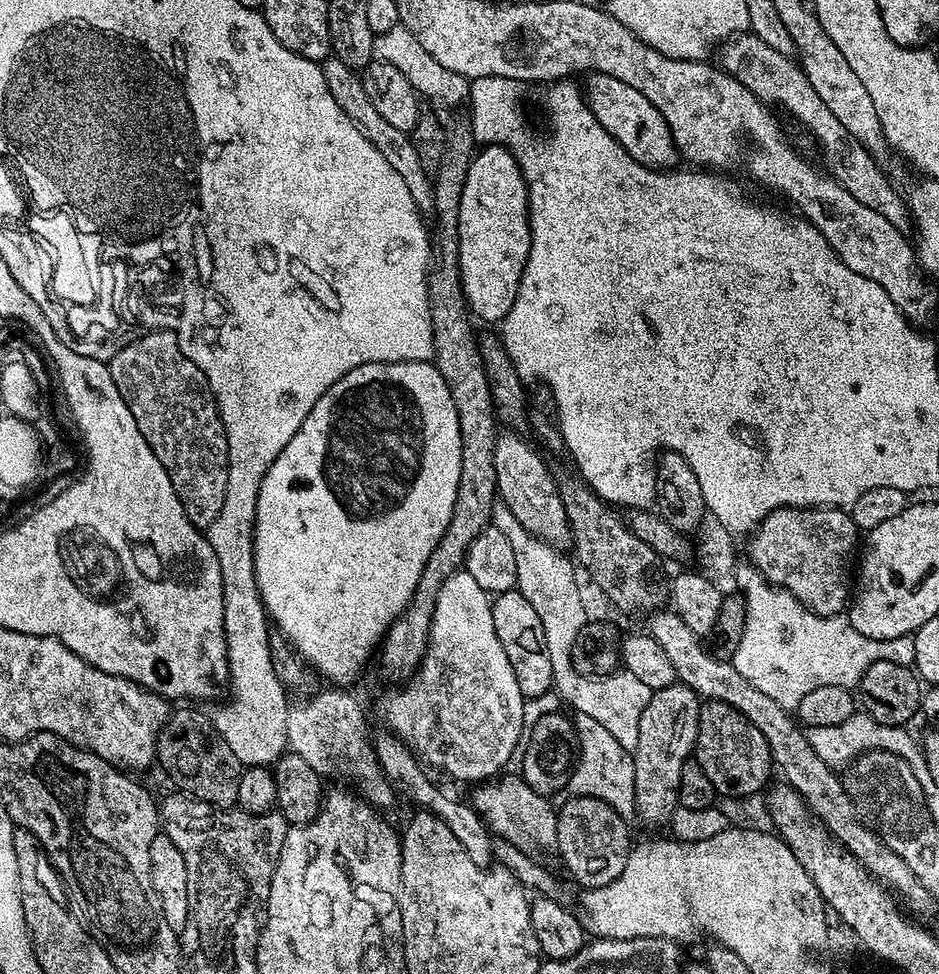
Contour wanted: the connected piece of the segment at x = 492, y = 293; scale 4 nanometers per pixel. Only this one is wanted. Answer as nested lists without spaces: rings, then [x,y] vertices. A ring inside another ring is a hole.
[[[502,144],[481,147],[472,157],[470,170],[466,174],[466,186],[462,186],[462,206],[458,206],[458,254],[460,281],[469,313],[477,321],[485,320],[488,324],[503,322],[510,306],[514,306],[522,270],[530,254],[530,222],[528,184],[512,152]]]

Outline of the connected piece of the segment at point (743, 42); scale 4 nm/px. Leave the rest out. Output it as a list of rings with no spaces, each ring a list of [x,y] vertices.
[[[751,34],[733,35],[723,45],[722,51],[724,53],[718,60],[719,67],[729,72],[738,82],[742,82],[742,86],[746,86],[746,90],[753,92],[760,100],[771,102],[773,105],[775,105],[774,103],[781,104],[806,131],[812,132],[813,138],[820,143],[820,148],[824,151],[825,165],[823,164],[823,167],[829,176],[840,183],[842,190],[846,190],[846,194],[858,198],[858,202],[862,202],[862,206],[870,206],[874,210],[878,210],[878,214],[882,214],[882,218],[886,218],[886,222],[890,222],[895,228],[904,230],[907,229],[907,224],[909,227],[910,213],[905,193],[903,191],[899,192],[892,185],[891,178],[880,169],[881,161],[868,152],[866,146],[862,146],[862,142],[855,140],[846,130],[846,126],[842,126],[842,122],[838,122],[838,118],[834,118],[834,114],[830,114],[830,109],[822,103],[822,98],[818,98],[814,86],[810,86],[810,78],[806,78],[803,68],[793,57],[778,54],[778,50],[766,46],[766,42],[762,42],[762,38]]]

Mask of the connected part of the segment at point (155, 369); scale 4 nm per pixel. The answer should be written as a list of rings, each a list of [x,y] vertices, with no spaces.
[[[149,330],[143,336],[137,336],[134,342],[122,346],[107,365],[114,386],[118,386],[118,394],[122,394],[130,414],[134,414],[134,422],[138,422],[138,430],[142,430],[142,438],[146,438],[158,462],[162,462],[166,474],[170,474],[170,482],[182,502],[182,510],[186,510],[186,518],[190,518],[196,528],[207,530],[220,519],[222,502],[226,502],[228,439],[216,400],[206,382],[206,374],[202,374],[186,354],[182,354],[178,338],[167,330]]]

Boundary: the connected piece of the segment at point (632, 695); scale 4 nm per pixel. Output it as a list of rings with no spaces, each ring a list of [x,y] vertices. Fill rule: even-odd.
[[[504,503],[493,505],[491,525],[504,532],[506,539],[510,541],[516,561],[516,588],[526,598],[526,602],[534,606],[534,611],[542,621],[542,630],[546,634],[546,654],[550,654],[554,690],[538,694],[538,698],[525,700],[524,726],[532,729],[538,718],[546,718],[546,714],[561,711],[561,696],[572,707],[573,713],[581,712],[594,718],[594,722],[599,722],[603,728],[610,730],[612,737],[627,752],[635,752],[638,746],[638,718],[642,718],[642,710],[646,710],[646,702],[650,702],[653,691],[650,686],[642,686],[642,682],[638,682],[634,674],[623,670],[606,676],[583,676],[578,674],[578,670],[574,670],[574,642],[589,616],[584,609],[584,600],[580,597],[580,584],[576,581],[577,569],[573,561],[562,556],[560,550],[553,545],[530,534]]]

